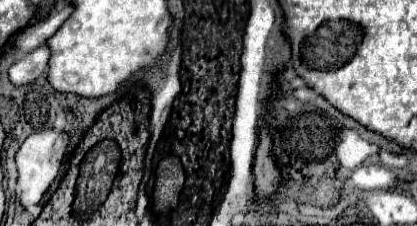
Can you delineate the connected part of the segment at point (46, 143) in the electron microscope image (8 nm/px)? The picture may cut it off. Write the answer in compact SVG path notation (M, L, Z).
M44 128L40 132L34 132L30 134L24 144L20 146L18 154L16 154L16 166L18 166L18 182L20 182L20 188L22 188L22 194L20 194L20 202L24 208L30 208L30 206L36 206L42 198L42 194L54 184L60 168L62 168L62 162L64 162L64 156L66 156L66 148L68 148L68 142L70 142L70 136L66 130L56 130L56 128Z

